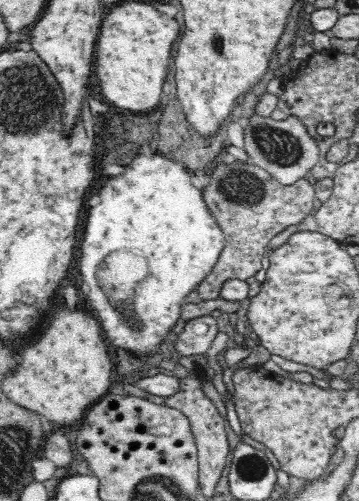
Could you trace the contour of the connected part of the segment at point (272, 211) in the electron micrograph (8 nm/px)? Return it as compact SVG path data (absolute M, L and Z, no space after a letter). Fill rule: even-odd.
M221 157L208 169L210 178L202 188L202 198L220 226L226 242L208 276L195 288L202 301L218 299L224 282L230 279L246 281L262 270L261 260L270 240L284 228L298 224L302 218L311 214L315 197L314 185L306 177L286 186L264 168L256 166L250 158L228 162Z

